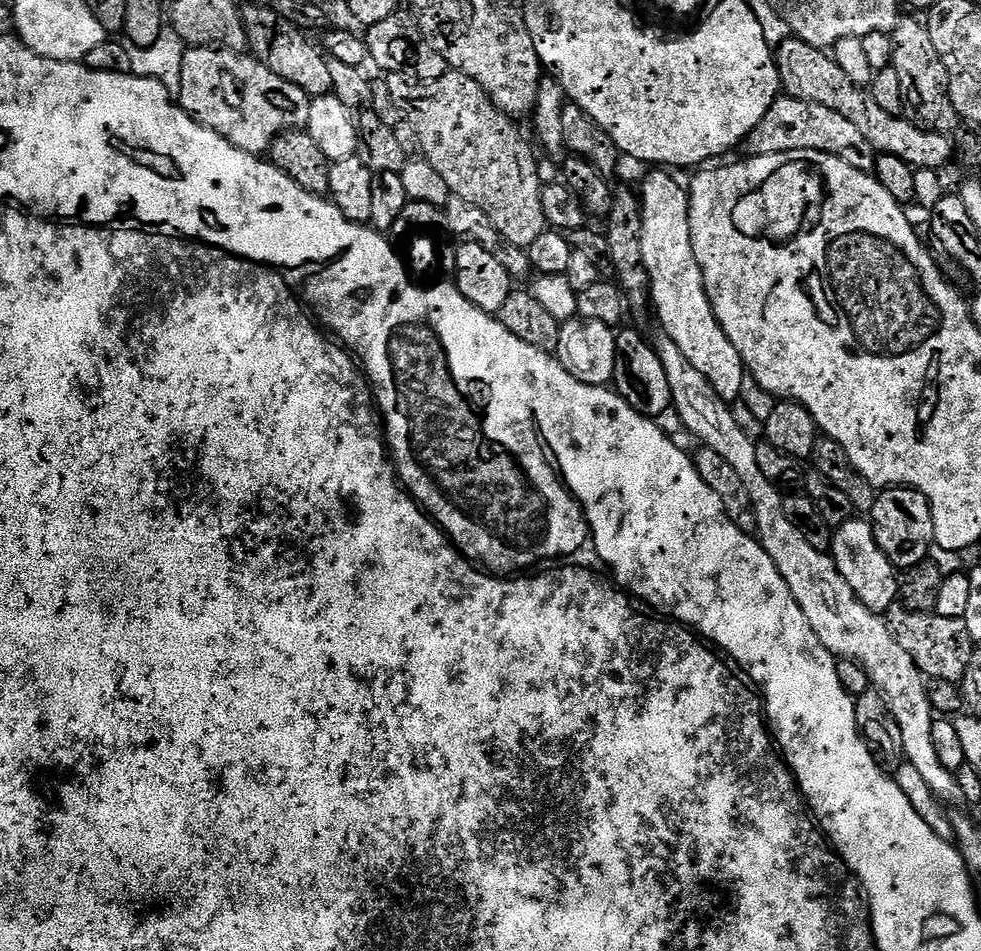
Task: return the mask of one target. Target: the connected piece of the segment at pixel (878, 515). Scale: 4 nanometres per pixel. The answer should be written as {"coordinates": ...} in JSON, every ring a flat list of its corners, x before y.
{"coordinates":[[888,486,877,495,870,513,870,523,874,530,874,538,897,568,913,568,918,562,929,559,933,551,936,531,934,530,934,514,932,504,923,494,907,486]]}

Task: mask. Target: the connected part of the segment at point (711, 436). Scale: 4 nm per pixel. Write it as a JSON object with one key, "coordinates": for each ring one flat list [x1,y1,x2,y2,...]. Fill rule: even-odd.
{"coordinates":[[657,335,654,347,658,358,662,362,662,370,666,370,666,382,670,382,672,395,672,408,680,415,680,420,700,439,699,443,705,448,722,454,726,462,742,478,746,485,746,494,750,494,750,502,754,506,756,515,756,531,761,546,770,554,774,566,778,566,778,574,790,586,790,594,794,594,794,602,802,606,802,614,806,614,806,622,818,634,822,646,830,650,833,656,846,660,857,660,868,672,873,685,884,694,892,713,894,722,898,722,898,730,902,730,902,746,904,747,904,760,915,766,922,773,926,786,941,801,949,805,960,804,964,795,958,790,955,775,942,762,938,762,938,753,934,751,934,734,932,722,934,713,930,706,930,698,926,694,926,677,917,668,915,662,898,646,898,642,890,634,887,623,877,613,866,610,862,602,846,586,846,578,838,574,838,566,833,562,828,552,819,552,794,530,784,513,784,496,781,489,762,474,758,467,758,454,756,453,757,441,751,440,744,433,742,425,736,421,736,416,731,412,729,401,718,398,714,386,690,366,686,354,678,350,678,346,668,336]]}

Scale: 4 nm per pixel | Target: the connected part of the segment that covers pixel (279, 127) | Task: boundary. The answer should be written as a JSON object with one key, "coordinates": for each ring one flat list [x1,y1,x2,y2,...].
{"coordinates":[[192,46,182,58,182,82,178,93,180,107,199,124,214,130,222,138,226,138,226,142,230,142,238,150,249,152,251,156,267,153,276,137,284,132,307,129,312,102,313,97,298,90,298,86,290,86,286,78,278,78,274,70,262,66,262,62,251,54,221,50,216,46]]}

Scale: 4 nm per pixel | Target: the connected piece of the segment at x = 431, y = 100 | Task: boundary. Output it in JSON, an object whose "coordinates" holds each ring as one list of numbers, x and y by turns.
{"coordinates":[[450,70,442,74,442,78,423,82,410,79,401,72,390,72,386,79,399,115,408,120,418,134,423,159,428,160,434,170,438,170,449,193,478,206,478,210,482,210,482,214,490,218,490,222,498,230,498,234,506,238,506,242,514,242,514,246,527,250,538,239,538,234,548,228,548,223,546,214,542,214,540,168,536,165,536,156,532,153,531,146,512,125,515,123,503,112,499,112,492,97,482,86,478,86,478,82,474,82,474,78,461,72]]}

